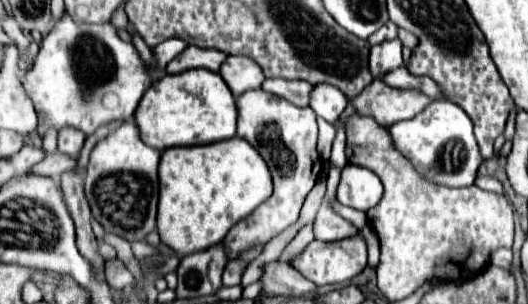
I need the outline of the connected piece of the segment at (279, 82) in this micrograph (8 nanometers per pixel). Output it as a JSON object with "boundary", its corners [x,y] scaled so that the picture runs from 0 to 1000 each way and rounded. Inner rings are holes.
{"boundary":[[[504,260],[496,273],[496,293],[527,313],[564,352],[580,352],[587,339],[587,306],[595,293],[595,280],[580,273],[580,266],[549,266],[549,260]]]}

